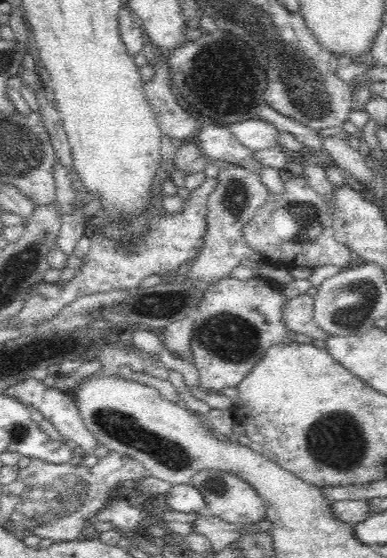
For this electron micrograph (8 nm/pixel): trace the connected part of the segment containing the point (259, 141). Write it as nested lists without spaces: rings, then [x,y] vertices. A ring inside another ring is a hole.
[[[261,119],[244,120],[243,122],[233,123],[229,127],[234,138],[249,151],[257,152],[265,150],[265,148],[280,146],[278,143],[279,131]]]

